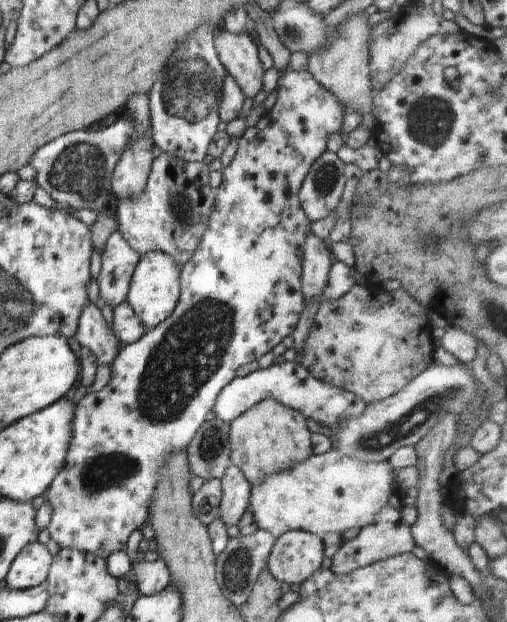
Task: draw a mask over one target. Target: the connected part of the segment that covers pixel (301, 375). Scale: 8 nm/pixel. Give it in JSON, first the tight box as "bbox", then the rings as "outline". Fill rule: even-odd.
{"bbox":[213,361,367,428],"outline":[[[286,361],[281,364],[273,364],[270,368],[260,368],[249,375],[236,377],[232,382],[229,382],[217,396],[213,414],[219,420],[231,423],[241,414],[245,414],[247,410],[251,410],[253,406],[257,406],[259,402],[263,402],[265,398],[273,398],[280,404],[297,410],[303,414],[305,419],[311,418],[311,420],[329,428],[345,418],[355,418],[355,416],[363,414],[367,406],[359,396],[313,378],[311,372],[303,364]]]}

